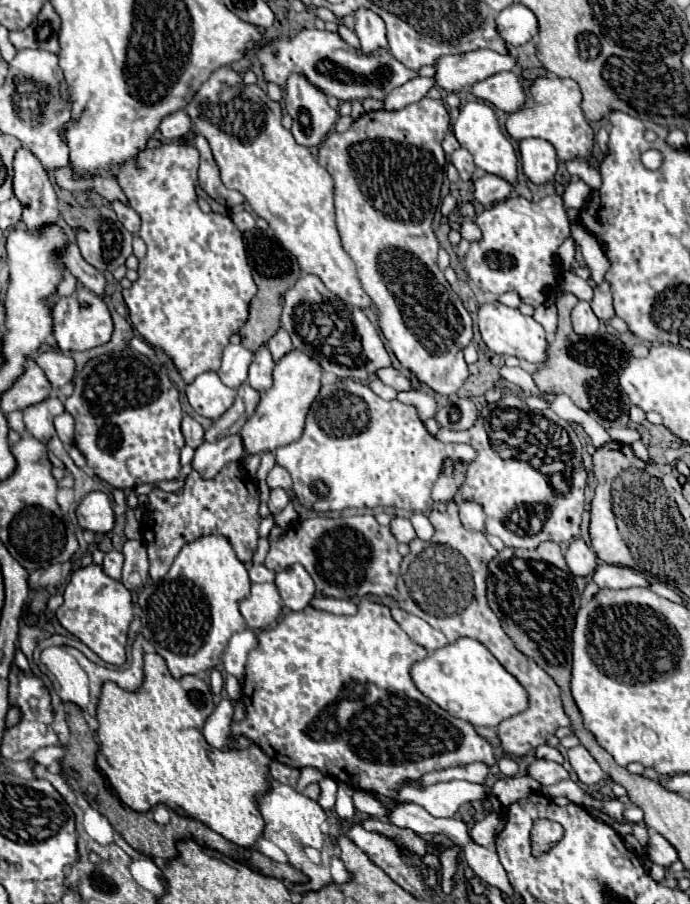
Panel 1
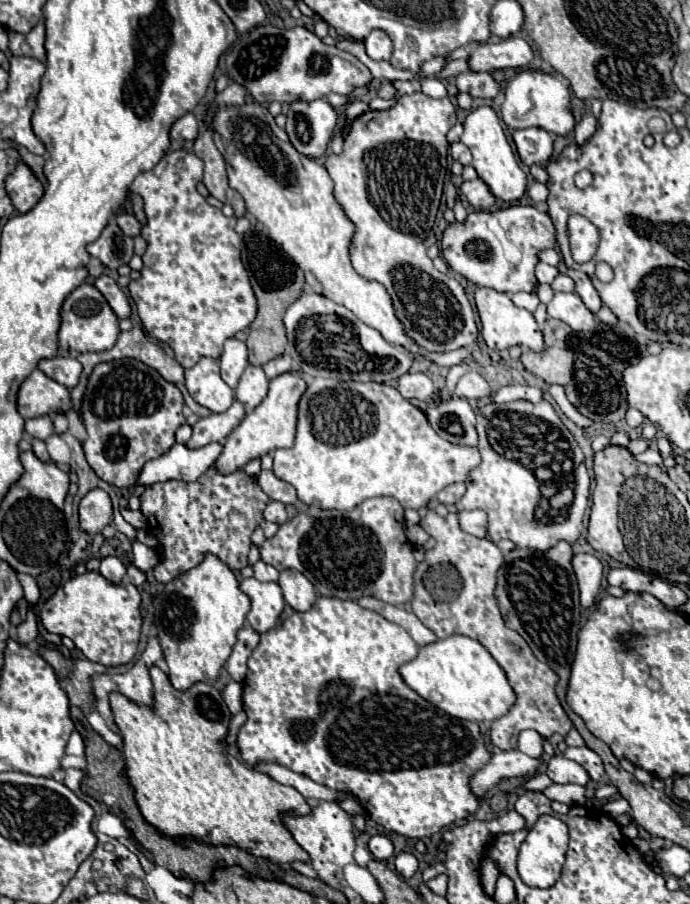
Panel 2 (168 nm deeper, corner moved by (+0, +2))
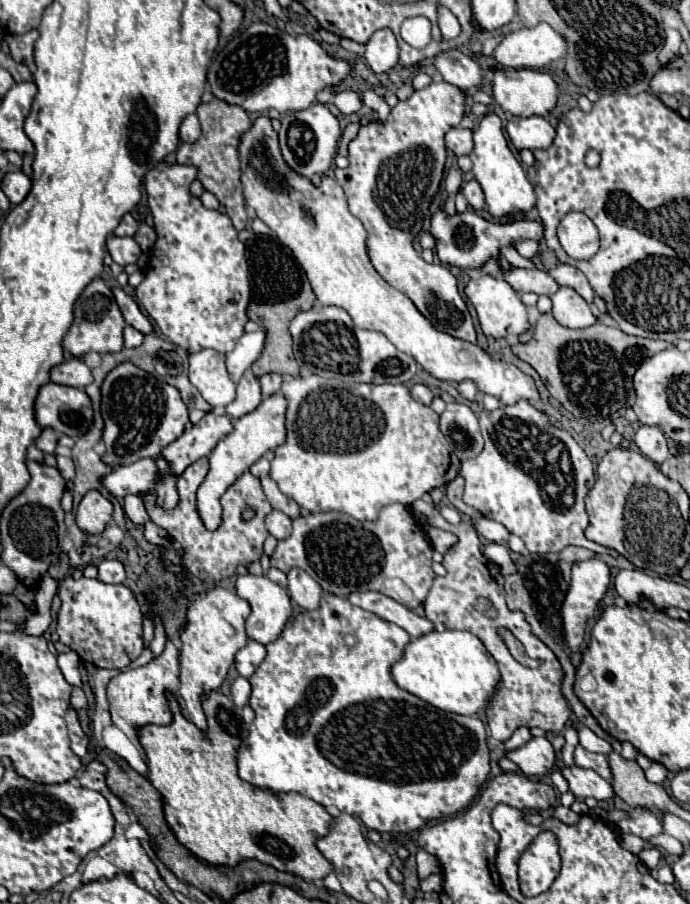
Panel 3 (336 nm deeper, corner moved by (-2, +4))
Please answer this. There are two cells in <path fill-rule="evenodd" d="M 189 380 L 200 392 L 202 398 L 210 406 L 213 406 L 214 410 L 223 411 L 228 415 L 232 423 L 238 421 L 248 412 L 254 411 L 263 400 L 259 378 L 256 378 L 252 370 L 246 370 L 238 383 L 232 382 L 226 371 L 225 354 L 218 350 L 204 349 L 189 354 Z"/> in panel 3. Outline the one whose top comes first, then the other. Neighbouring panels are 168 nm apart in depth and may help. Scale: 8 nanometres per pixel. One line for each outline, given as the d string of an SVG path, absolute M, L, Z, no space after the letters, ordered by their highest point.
M204 349L189 354L189 380L214 410L223 411L235 399L236 385L227 374L223 352Z
M251 369L246 370L235 385L235 399L231 404L227 404L223 410L232 420L232 423L238 421L241 416L248 414L248 412L254 411L263 400L259 378L256 378Z

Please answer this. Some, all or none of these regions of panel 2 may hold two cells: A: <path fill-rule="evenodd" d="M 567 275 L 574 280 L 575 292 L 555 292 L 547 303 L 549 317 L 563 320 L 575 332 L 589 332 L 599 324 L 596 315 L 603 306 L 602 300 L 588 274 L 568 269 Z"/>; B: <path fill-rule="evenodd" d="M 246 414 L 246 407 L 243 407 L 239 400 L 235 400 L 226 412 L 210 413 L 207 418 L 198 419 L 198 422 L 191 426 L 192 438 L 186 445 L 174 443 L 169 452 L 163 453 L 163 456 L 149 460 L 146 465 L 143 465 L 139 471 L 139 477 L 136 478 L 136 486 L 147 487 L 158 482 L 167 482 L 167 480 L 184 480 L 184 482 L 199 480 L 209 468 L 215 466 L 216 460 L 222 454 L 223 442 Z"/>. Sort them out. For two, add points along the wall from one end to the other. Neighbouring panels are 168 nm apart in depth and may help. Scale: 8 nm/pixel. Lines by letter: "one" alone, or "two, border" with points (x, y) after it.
A: two, border (574, 292), (583, 303), (595, 315)
B: two, border (222, 443), (210, 442), (200, 447), (188, 447), (185, 445)

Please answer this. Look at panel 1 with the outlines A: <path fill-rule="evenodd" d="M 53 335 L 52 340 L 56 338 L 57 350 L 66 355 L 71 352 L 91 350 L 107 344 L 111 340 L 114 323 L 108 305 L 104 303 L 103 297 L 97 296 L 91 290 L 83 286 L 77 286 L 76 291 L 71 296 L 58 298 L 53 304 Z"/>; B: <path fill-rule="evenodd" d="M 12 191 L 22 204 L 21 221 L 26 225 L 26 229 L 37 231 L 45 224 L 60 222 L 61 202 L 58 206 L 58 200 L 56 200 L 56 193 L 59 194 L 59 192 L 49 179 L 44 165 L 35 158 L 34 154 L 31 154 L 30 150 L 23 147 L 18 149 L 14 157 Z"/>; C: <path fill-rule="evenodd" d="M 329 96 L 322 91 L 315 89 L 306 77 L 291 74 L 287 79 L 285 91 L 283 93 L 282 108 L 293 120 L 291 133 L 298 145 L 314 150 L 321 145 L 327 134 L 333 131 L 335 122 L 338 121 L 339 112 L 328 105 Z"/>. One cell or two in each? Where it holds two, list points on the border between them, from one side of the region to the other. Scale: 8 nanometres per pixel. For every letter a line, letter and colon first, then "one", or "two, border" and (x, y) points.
A: one
B: one
C: one

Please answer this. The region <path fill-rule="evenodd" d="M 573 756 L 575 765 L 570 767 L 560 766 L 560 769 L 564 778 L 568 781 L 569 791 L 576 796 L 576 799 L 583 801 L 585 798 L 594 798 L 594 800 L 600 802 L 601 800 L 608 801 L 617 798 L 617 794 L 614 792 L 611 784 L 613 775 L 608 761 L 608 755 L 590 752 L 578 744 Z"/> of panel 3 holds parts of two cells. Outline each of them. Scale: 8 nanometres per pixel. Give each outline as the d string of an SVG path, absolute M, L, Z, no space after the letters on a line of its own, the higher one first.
M578 744L574 750L573 756L575 766L594 770L601 778L612 783L613 775L608 761L608 755L590 752Z
M572 765L570 767L560 766L562 774L568 781L569 791L580 801L585 798L594 798L600 802L617 798L610 782L601 778L594 770L580 768Z

